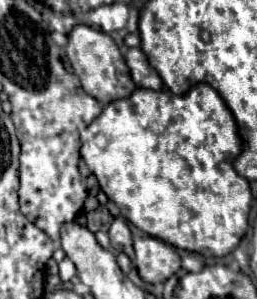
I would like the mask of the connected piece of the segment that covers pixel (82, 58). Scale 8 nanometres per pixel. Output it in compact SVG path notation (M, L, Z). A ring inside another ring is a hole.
M75 25L73 31L69 33L69 45L65 51L71 61L73 71L81 79L85 93L95 97L101 105L107 105L115 99L129 97L135 91L135 83L129 77L129 67L125 65L125 59L123 59L119 47L107 33L87 27L87 25Z

